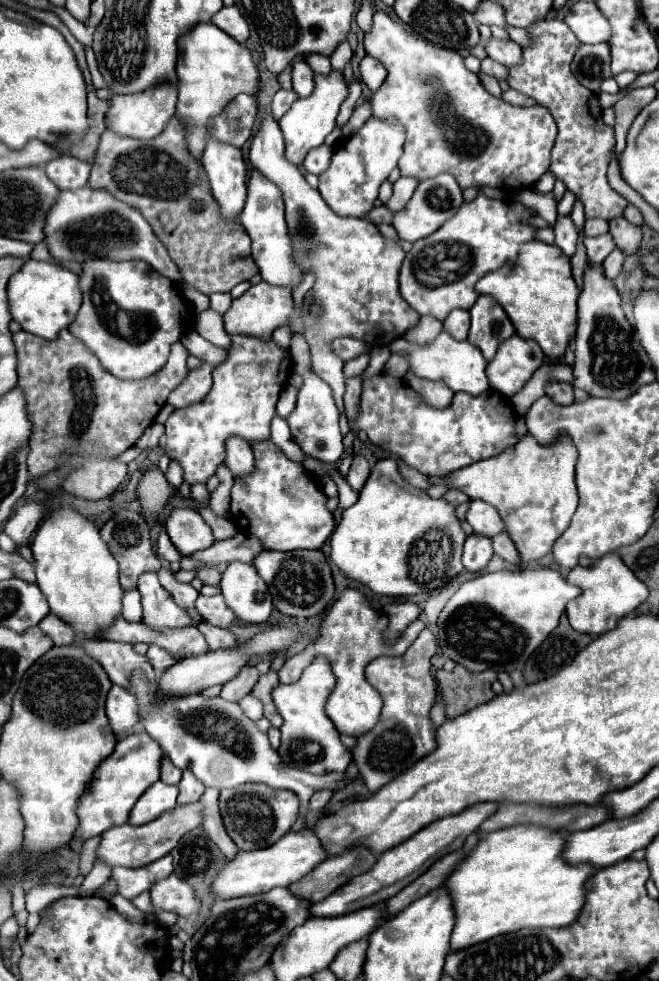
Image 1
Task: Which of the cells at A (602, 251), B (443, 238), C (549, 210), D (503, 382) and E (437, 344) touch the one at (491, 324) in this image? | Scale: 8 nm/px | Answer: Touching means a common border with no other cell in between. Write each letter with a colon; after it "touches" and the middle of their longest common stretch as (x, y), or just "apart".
A: apart
B: touches (474, 303)
C: apart
D: touches (498, 347)
E: touches (479, 350)

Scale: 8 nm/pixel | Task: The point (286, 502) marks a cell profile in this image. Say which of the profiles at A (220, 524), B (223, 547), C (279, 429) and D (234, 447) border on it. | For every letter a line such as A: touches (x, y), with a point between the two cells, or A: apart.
A: touches (234, 522)
B: touches (254, 536)
C: touches (283, 452)
D: touches (254, 464)

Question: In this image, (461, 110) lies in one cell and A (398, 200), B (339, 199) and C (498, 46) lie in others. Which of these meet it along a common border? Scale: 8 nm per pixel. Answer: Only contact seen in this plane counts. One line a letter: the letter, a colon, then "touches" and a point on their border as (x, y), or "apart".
A: touches (411, 177)
B: touches (403, 131)
C: apart

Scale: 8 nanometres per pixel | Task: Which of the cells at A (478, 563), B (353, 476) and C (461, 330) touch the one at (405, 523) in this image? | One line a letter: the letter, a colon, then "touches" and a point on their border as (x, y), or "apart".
A: touches (462, 553)
B: touches (366, 481)
C: apart

